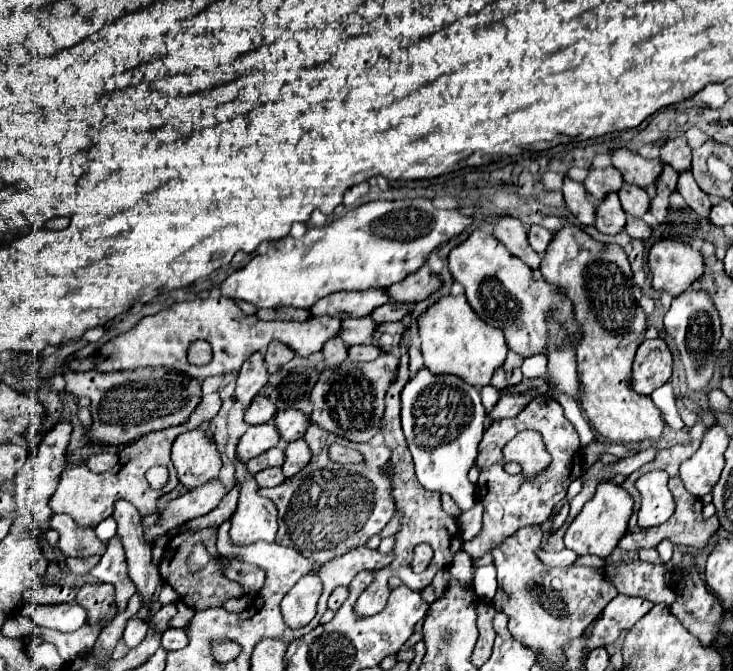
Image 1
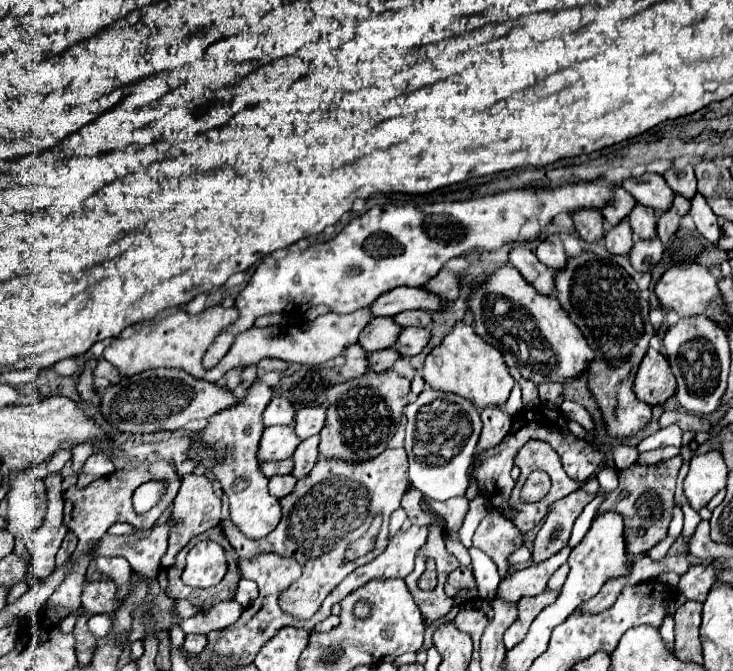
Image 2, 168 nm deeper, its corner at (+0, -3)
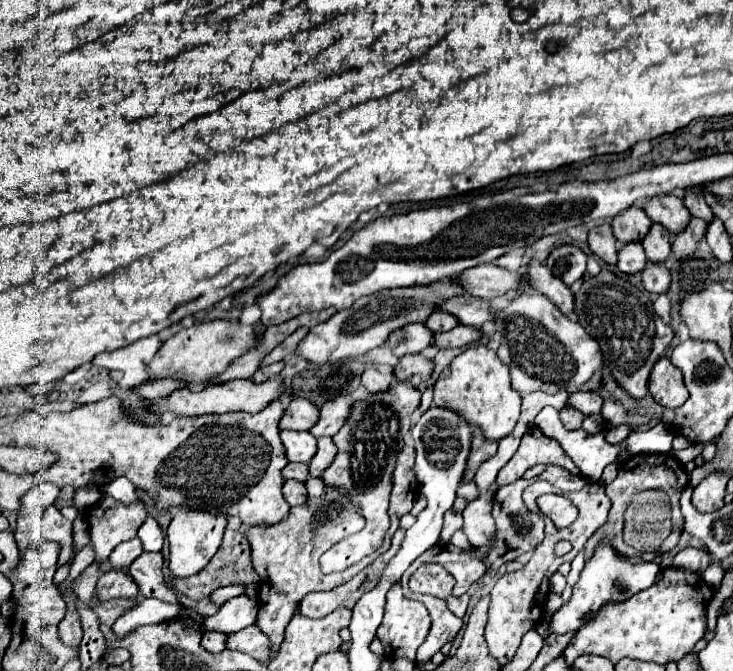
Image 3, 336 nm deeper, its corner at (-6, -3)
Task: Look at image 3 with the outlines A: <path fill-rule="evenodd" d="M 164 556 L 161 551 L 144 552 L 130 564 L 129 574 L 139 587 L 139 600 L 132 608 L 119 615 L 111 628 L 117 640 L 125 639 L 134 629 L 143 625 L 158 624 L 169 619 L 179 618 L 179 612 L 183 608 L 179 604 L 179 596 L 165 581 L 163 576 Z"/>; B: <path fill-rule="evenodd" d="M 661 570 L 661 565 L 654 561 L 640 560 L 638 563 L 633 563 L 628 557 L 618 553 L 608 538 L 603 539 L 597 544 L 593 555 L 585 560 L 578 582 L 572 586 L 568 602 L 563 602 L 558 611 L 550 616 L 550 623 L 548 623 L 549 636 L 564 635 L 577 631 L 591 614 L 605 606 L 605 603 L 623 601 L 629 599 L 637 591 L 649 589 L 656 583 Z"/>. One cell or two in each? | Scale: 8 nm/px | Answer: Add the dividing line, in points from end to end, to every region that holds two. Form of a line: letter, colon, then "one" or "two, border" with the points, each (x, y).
A: two, border (140, 596), (154, 596), (159, 600), (178, 604)
B: one

